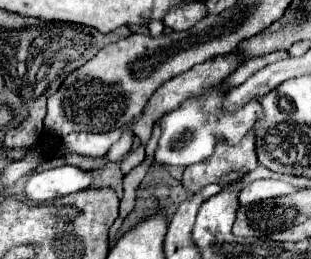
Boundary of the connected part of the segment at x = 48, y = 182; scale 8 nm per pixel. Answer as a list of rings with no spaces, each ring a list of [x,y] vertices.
[[[57,166],[43,172],[33,172],[23,188],[23,200],[29,204],[43,204],[67,194],[85,190],[91,182],[91,172],[77,166]]]

